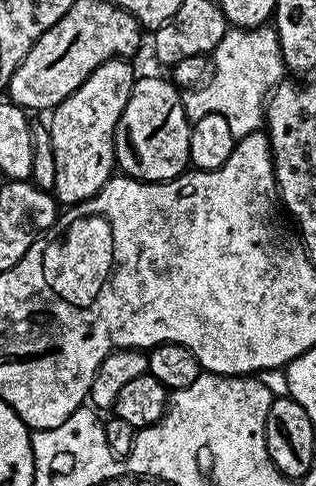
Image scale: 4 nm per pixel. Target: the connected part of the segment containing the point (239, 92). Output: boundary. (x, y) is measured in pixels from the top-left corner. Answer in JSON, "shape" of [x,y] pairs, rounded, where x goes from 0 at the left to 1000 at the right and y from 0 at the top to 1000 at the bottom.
{"shape":[[[854,49],[816,51],[807,60],[722,58],[699,88],[687,88],[674,123],[680,123],[680,136],[668,142],[668,160],[655,158],[627,179],[579,191],[579,218],[592,230],[595,249],[611,251],[636,245],[636,237],[684,233],[712,237],[712,247],[725,251],[725,263],[750,286],[791,274],[823,272],[839,257],[845,204],[902,165],[902,136],[877,64]]]}

